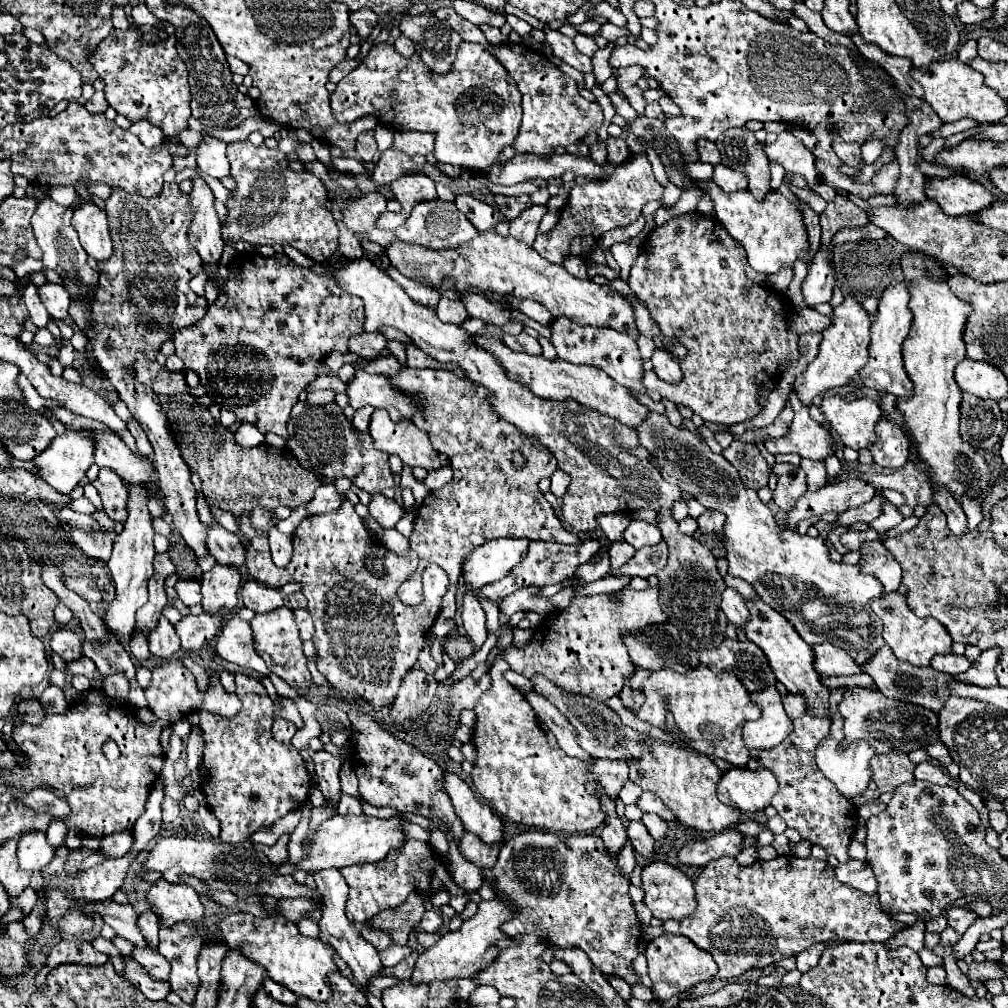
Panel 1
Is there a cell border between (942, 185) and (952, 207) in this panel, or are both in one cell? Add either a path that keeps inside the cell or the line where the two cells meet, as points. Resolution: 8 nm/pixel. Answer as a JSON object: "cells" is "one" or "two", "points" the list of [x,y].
{"cells":"one","points":[[953,195]]}

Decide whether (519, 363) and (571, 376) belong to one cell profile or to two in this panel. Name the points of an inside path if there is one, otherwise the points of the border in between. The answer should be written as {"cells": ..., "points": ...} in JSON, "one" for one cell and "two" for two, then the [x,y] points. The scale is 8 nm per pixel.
{"cells":"one","points":[[545,375]]}

